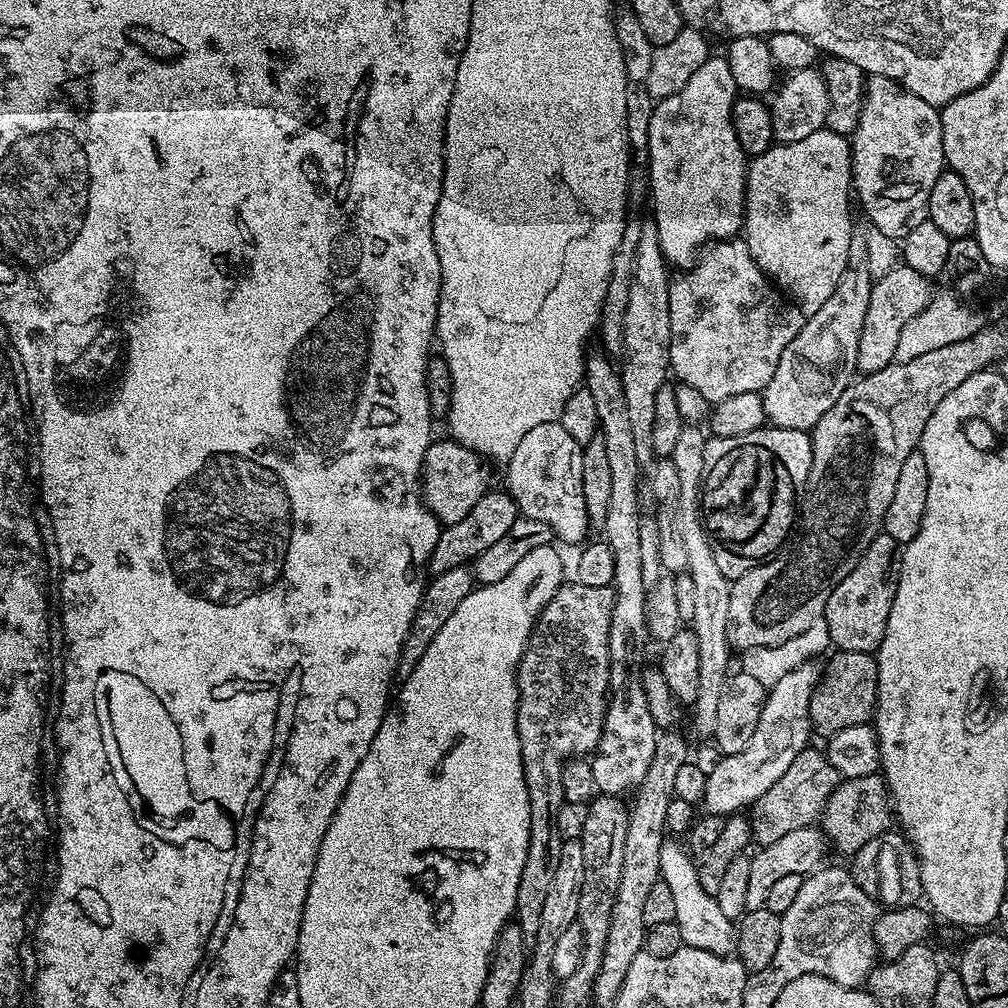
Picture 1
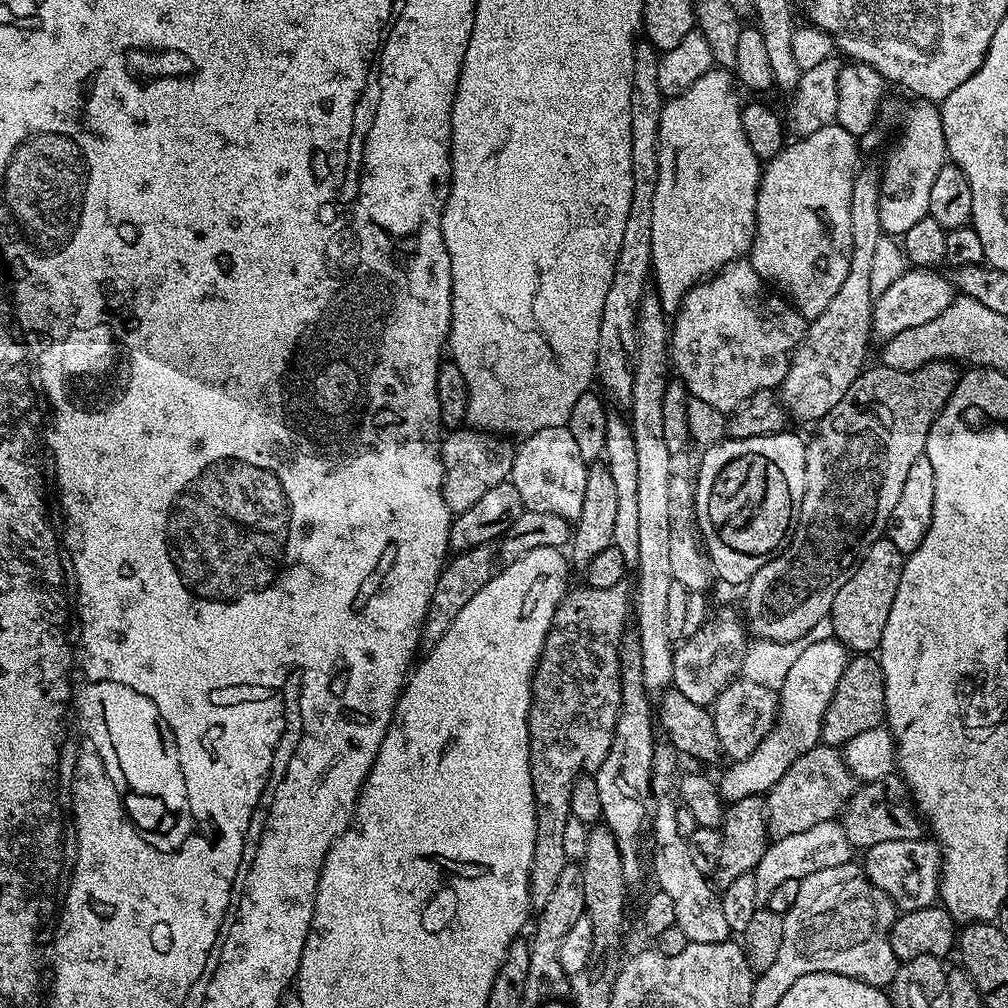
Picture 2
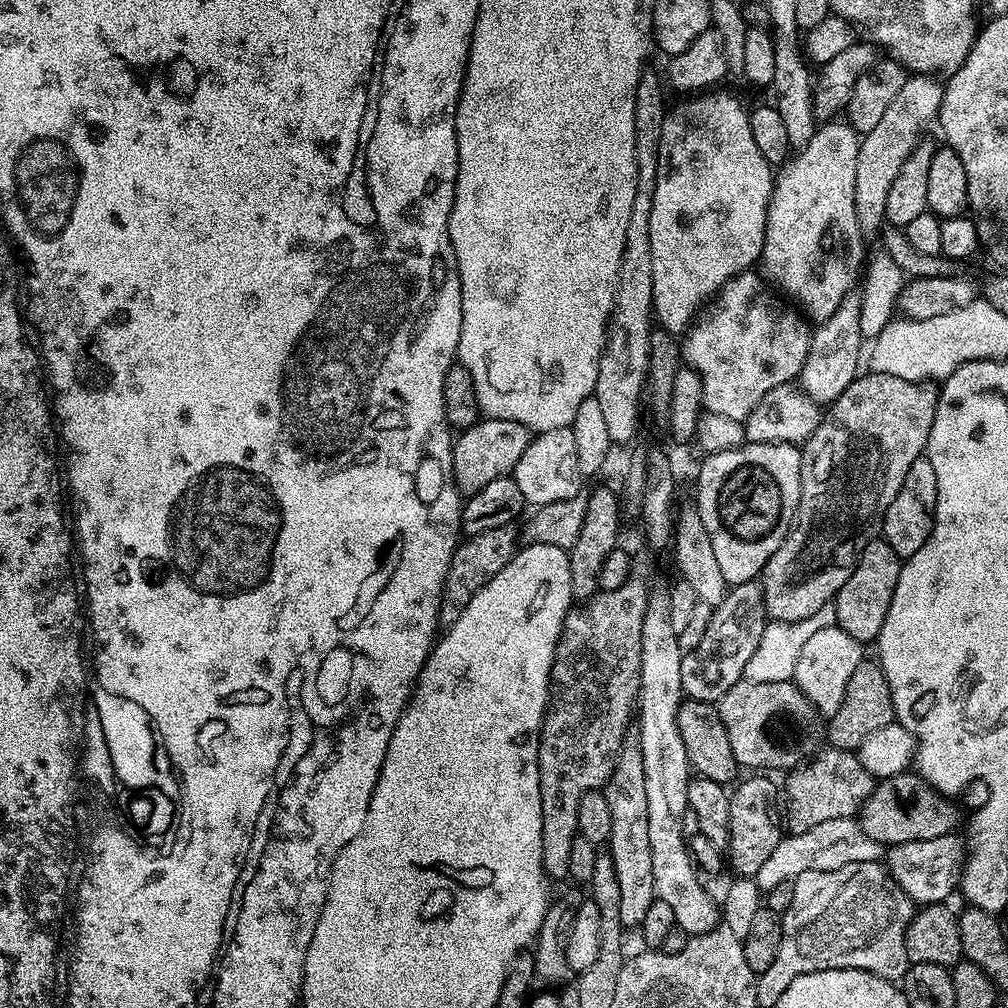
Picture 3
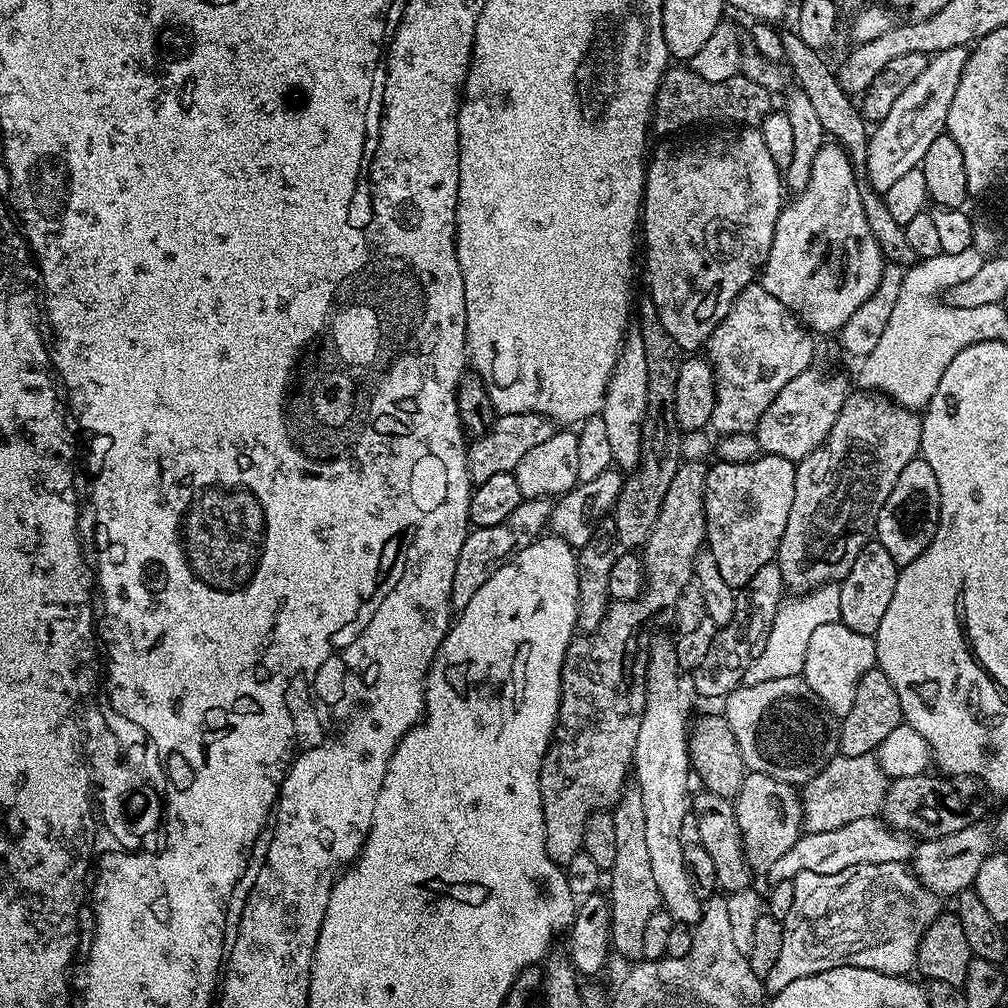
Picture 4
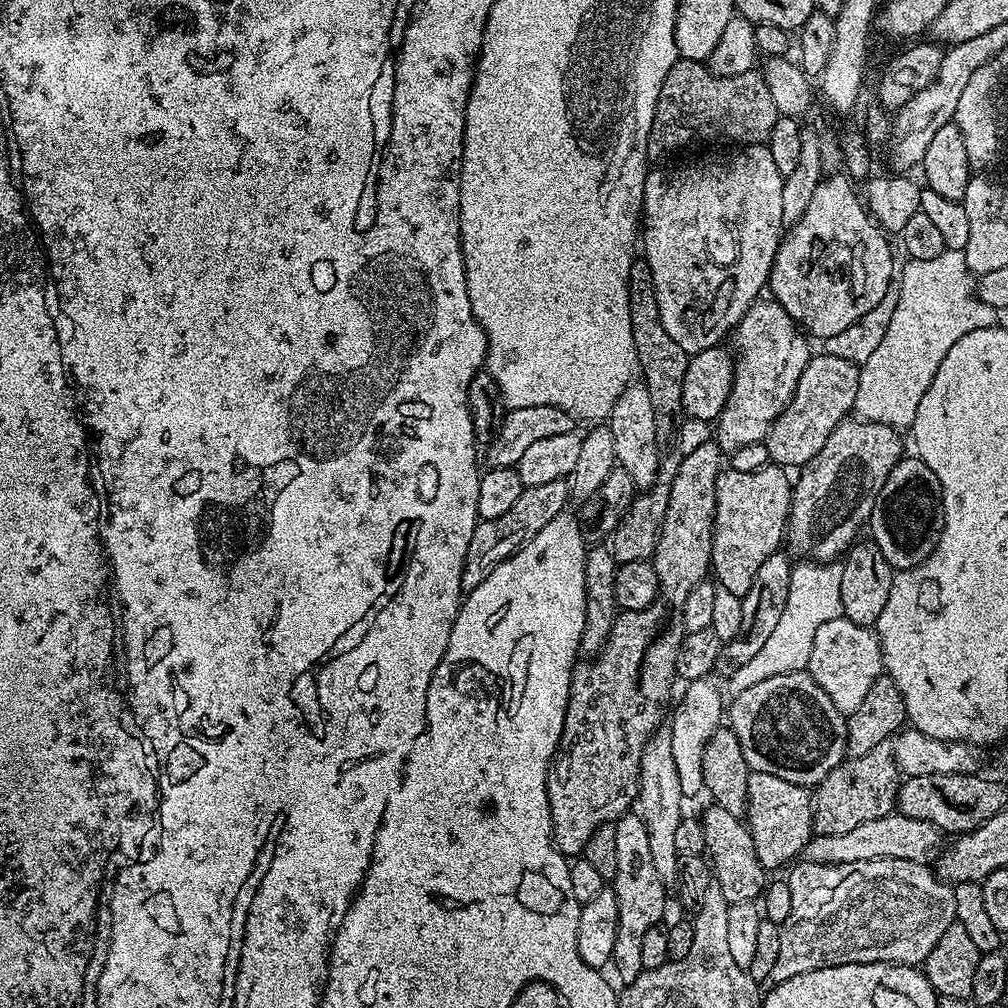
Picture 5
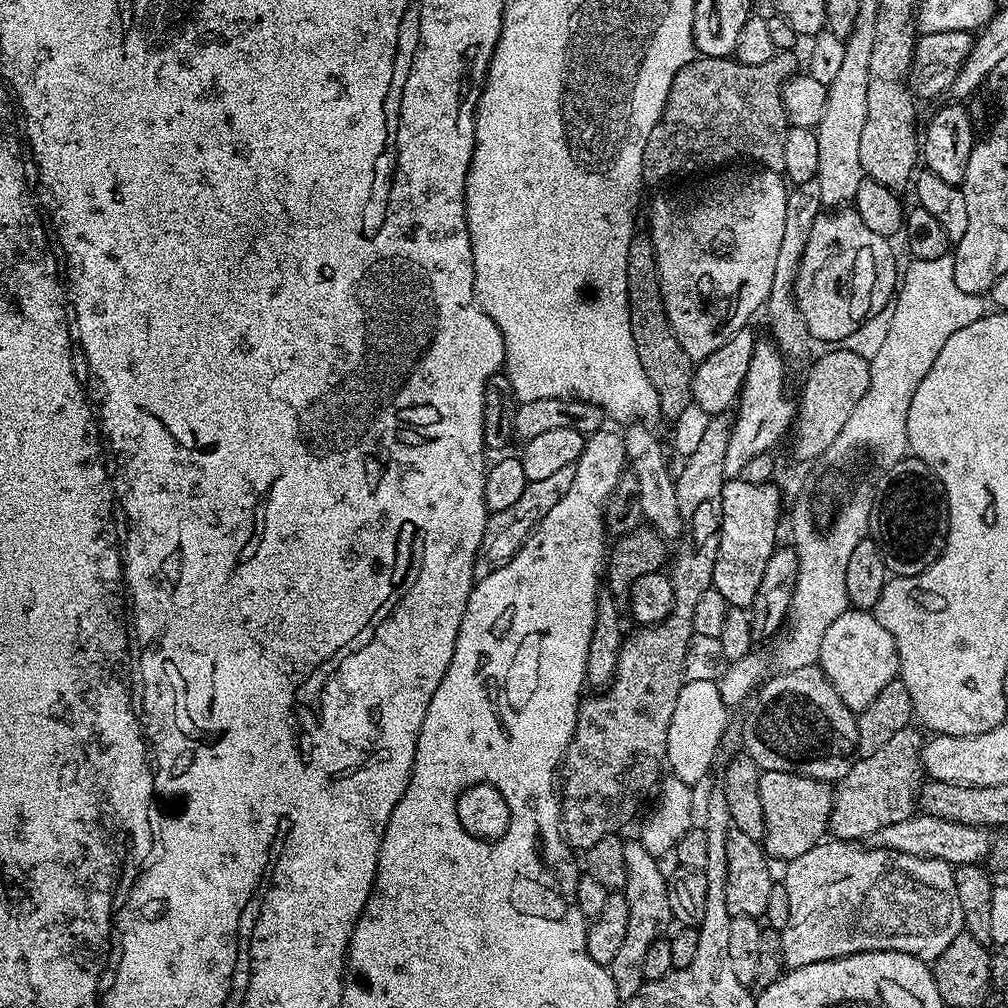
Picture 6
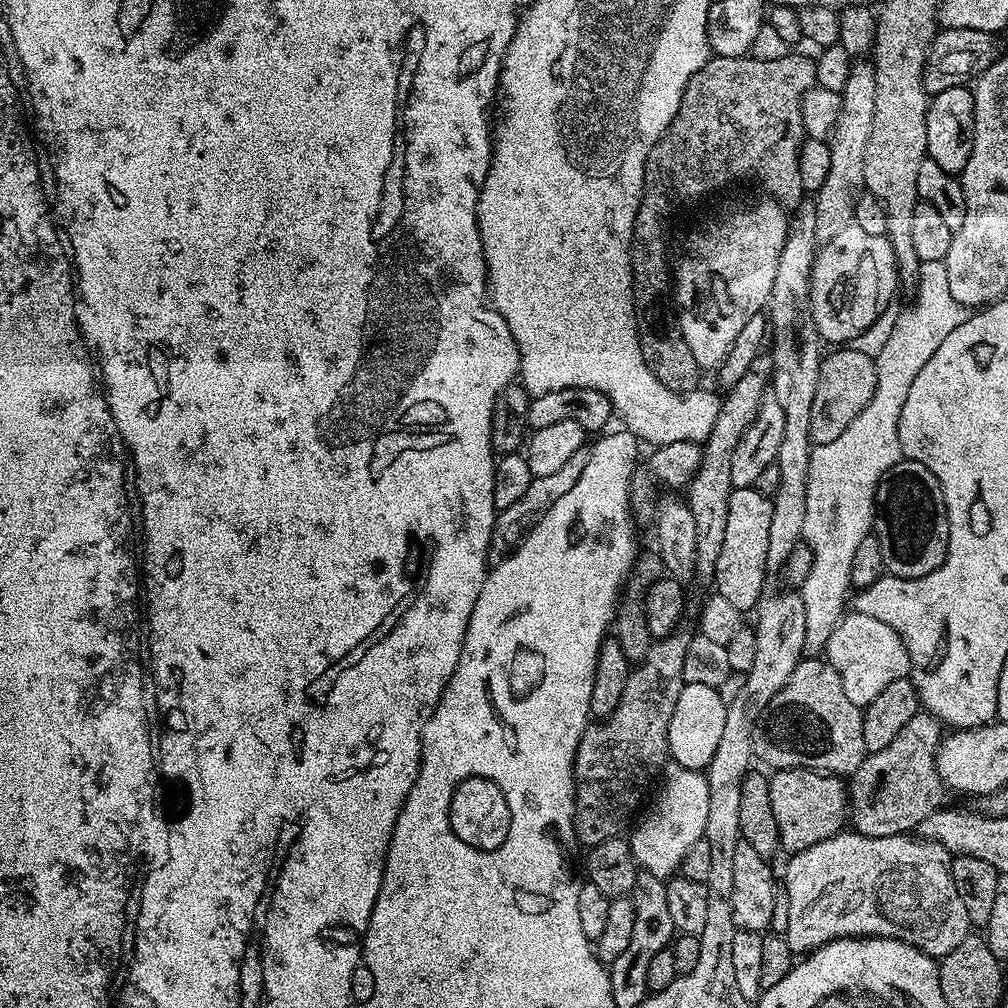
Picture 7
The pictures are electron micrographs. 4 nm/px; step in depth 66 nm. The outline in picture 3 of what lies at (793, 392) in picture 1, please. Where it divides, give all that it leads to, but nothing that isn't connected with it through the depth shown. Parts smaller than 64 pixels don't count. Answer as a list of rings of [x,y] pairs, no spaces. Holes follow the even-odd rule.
[[[928,74],[913,75],[904,83],[902,90],[898,90],[898,95],[894,97],[894,102],[890,102],[886,114],[882,114],[878,126],[874,126],[874,130],[863,133],[858,150],[858,171],[854,174],[854,206],[858,214],[858,226],[865,237],[875,237],[881,231],[882,226],[885,225],[886,198],[890,198],[890,186],[894,186],[894,178],[898,178],[898,170],[902,170],[906,158],[910,158],[910,154],[917,144],[921,143],[923,136],[920,135],[931,124],[933,127],[934,121],[940,115],[940,103],[944,97],[944,84],[936,80],[939,79]],[[853,294],[847,296],[830,314],[830,318],[819,321],[812,332],[812,341],[806,354],[806,362],[798,377],[799,387],[809,398],[821,406],[831,405],[833,400],[850,386],[862,368],[862,352],[860,356],[860,298]],[[861,364],[861,368],[860,368]],[[860,368],[860,369],[859,369]]]

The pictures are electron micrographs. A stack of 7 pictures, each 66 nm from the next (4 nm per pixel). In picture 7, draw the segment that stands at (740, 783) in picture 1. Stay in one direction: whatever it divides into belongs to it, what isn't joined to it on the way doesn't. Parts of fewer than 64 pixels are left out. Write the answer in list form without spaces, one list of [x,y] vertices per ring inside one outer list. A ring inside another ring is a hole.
[[[849,611],[841,616],[840,621],[828,639],[826,649],[828,663],[838,670],[838,678],[842,678],[842,690],[846,690],[846,698],[854,702],[860,709],[868,707],[890,682],[898,682],[909,675],[908,651],[902,638],[886,622],[878,622],[878,618],[870,618],[870,614],[858,614]]]

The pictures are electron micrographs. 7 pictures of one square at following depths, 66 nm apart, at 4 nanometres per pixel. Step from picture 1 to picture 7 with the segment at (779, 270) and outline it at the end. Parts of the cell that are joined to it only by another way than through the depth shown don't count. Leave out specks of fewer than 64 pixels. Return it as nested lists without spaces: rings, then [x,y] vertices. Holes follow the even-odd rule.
[[[849,226],[834,234],[834,238],[823,241],[812,263],[812,278],[808,282],[808,302],[821,341],[828,343],[829,340],[832,346],[844,346],[858,338],[858,334],[869,328],[882,314],[882,310],[893,303],[895,296],[892,295],[896,292],[896,284],[898,285],[896,259],[887,235],[866,234],[866,230]]]

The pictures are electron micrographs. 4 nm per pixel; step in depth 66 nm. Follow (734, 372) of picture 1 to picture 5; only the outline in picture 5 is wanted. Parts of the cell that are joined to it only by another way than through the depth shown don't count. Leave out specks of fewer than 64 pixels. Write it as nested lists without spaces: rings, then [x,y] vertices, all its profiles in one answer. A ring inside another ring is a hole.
[[[761,298],[748,307],[744,317],[737,322],[730,340],[736,343],[736,348],[734,347],[736,373],[730,396],[726,398],[726,406],[722,410],[720,419],[714,424],[714,439],[721,453],[724,454],[734,453],[740,447],[750,446],[751,443],[762,442],[766,439],[770,426],[790,402],[798,386],[798,378],[802,370],[806,370],[810,359],[807,344],[809,341],[805,333],[801,331],[796,321],[790,318],[790,314],[786,314],[784,307],[771,298]]]

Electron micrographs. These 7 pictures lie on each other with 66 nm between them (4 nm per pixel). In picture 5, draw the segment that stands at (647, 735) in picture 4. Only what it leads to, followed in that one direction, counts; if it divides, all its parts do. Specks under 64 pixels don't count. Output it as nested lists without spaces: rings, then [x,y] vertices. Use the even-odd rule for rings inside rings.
[[[657,728],[648,739],[648,745],[644,747],[640,763],[638,814],[644,819],[644,825],[650,834],[650,855],[654,858],[654,867],[665,885],[672,886],[677,883],[682,859],[674,850],[674,834],[678,831],[678,822],[683,813],[680,811],[686,804],[686,798],[682,794],[682,786],[678,786],[678,769],[674,766],[674,736],[666,728]]]

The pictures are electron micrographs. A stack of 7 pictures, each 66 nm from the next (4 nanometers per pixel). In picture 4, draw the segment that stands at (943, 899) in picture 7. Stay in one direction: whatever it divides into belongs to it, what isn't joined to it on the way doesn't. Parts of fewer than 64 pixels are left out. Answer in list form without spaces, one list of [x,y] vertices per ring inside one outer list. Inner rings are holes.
[[[859,864],[838,870],[838,874],[803,872],[791,881],[794,886],[794,906],[790,906],[790,914],[782,917],[782,950],[770,974],[762,978],[765,993],[768,994],[786,990],[786,986],[798,978],[822,974],[835,968],[865,968],[878,970],[887,976],[907,977],[915,969],[918,946],[926,930],[942,914],[941,897],[918,883],[911,867],[904,864]]]

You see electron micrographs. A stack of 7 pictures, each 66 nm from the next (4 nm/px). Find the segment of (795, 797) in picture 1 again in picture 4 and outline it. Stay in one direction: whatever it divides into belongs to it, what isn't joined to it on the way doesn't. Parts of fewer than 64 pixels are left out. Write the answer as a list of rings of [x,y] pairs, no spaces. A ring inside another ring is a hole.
[[[837,754],[821,772],[814,774],[814,778],[810,778],[808,784],[803,785],[800,804],[804,808],[804,828],[809,832],[838,830],[850,822],[858,822],[858,818],[876,816],[883,809],[889,783],[890,777],[882,770],[875,755],[850,758]]]

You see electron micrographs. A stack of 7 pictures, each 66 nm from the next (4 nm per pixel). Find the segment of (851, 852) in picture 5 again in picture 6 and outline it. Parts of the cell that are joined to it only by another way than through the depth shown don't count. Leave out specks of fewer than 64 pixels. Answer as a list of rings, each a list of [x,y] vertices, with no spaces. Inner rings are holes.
[[[914,814],[902,822],[894,822],[894,826],[886,826],[878,830],[870,840],[877,848],[889,848],[898,850],[902,854],[938,858],[947,864],[959,866],[983,861],[992,850],[993,837],[986,828],[962,826],[962,822],[946,822],[946,818]]]

